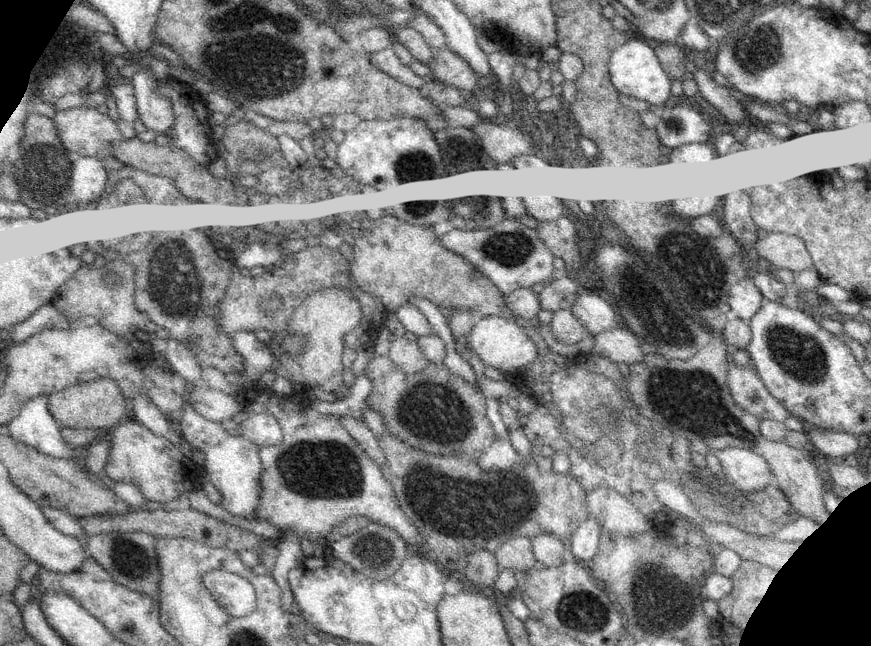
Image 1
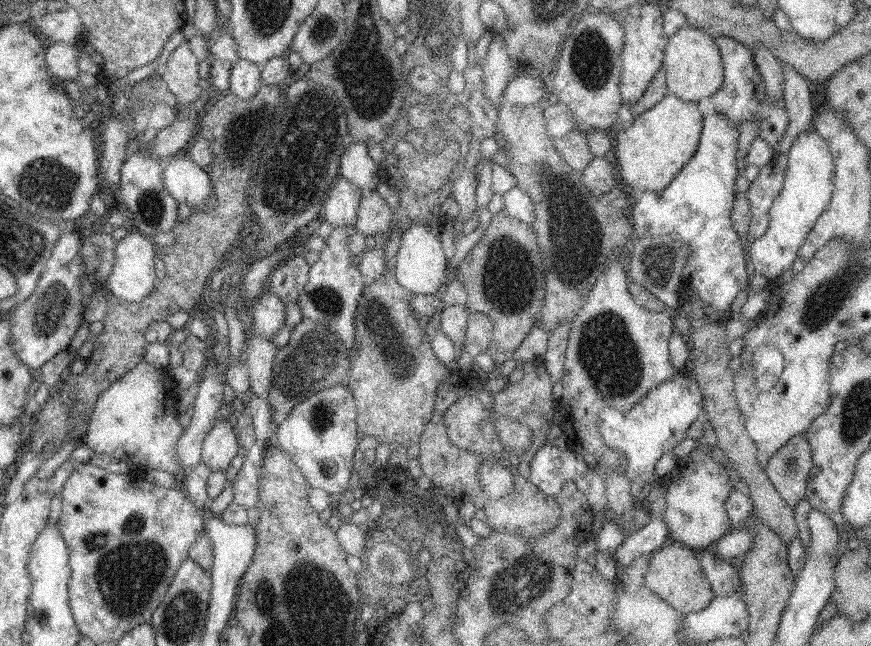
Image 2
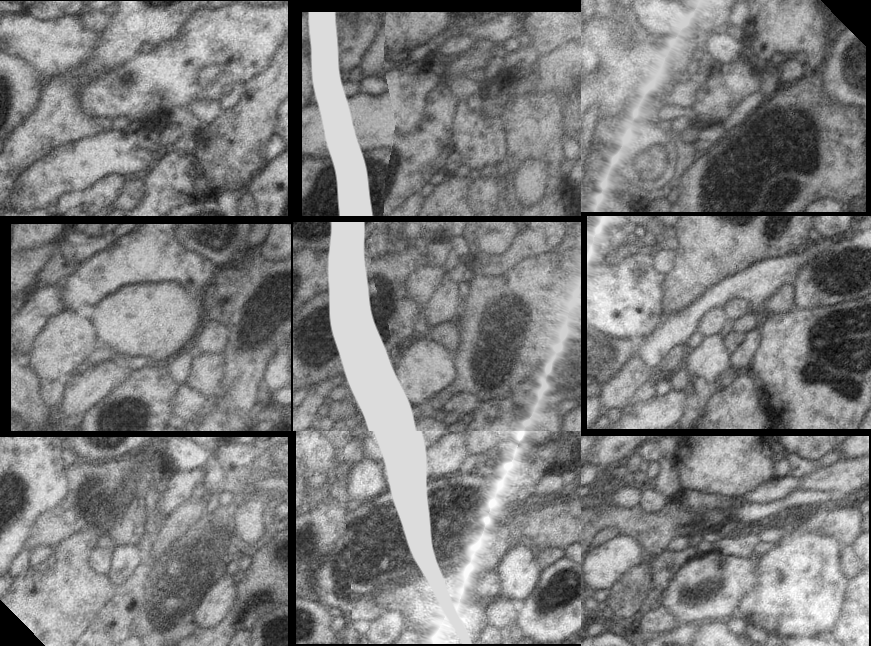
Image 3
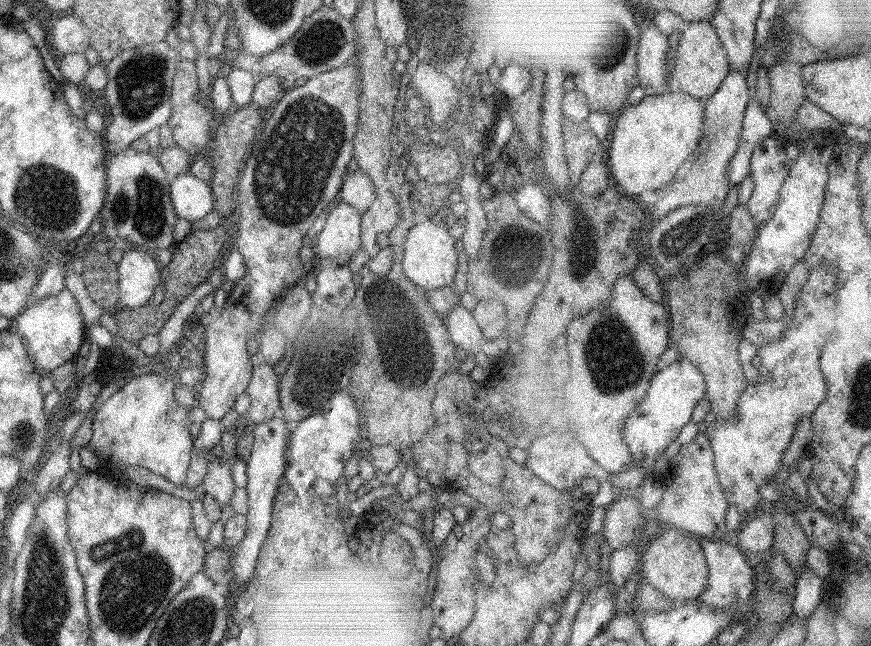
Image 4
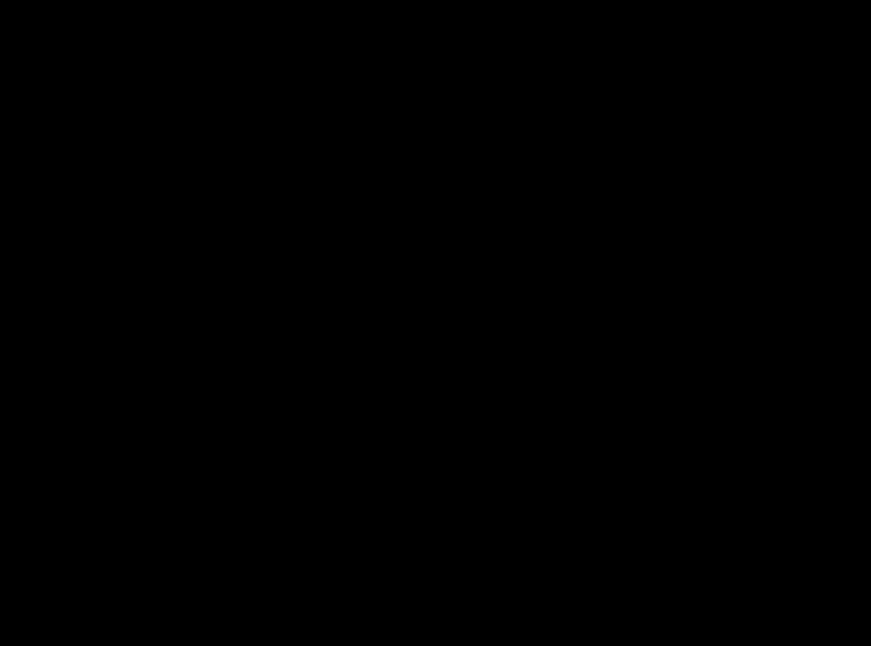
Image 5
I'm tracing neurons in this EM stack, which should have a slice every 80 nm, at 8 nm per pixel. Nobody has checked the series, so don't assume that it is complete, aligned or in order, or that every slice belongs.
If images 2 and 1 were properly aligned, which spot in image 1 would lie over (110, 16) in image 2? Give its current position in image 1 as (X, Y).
(869, 223)

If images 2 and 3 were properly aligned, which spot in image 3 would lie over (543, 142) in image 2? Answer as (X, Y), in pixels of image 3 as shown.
(219, 402)

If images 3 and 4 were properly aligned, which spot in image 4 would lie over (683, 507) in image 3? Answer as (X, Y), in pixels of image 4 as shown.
(125, 363)

